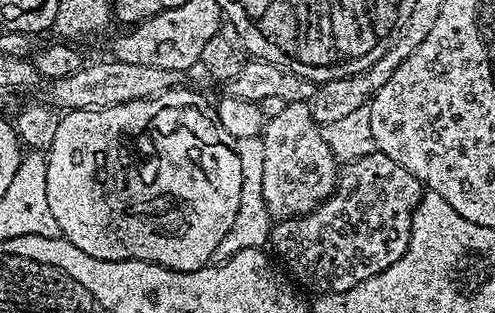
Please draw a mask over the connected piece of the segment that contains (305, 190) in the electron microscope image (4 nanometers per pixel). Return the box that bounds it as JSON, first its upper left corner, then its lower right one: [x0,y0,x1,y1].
[260,103,340,219]

